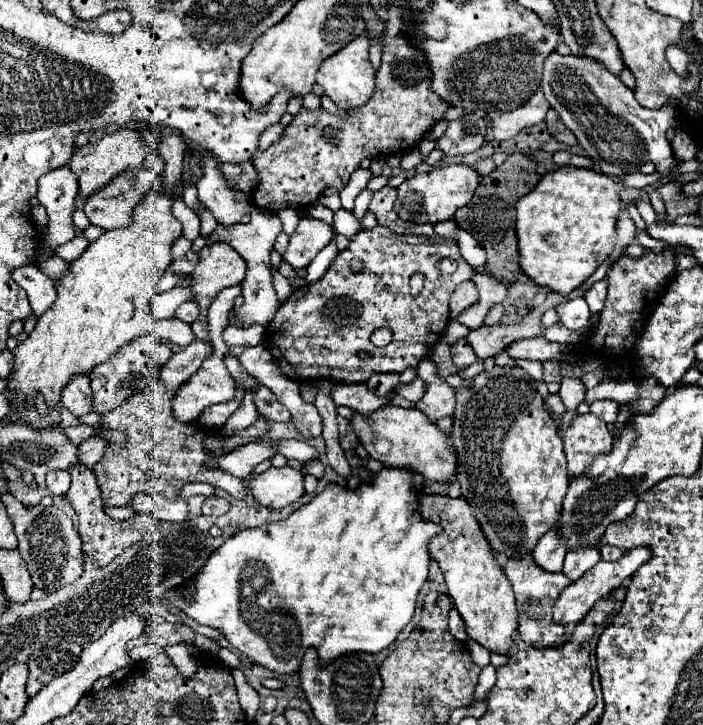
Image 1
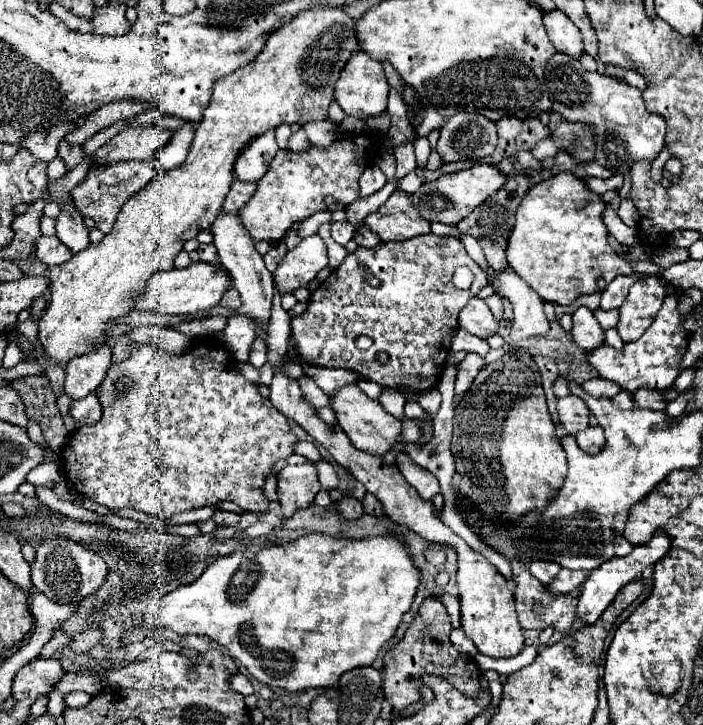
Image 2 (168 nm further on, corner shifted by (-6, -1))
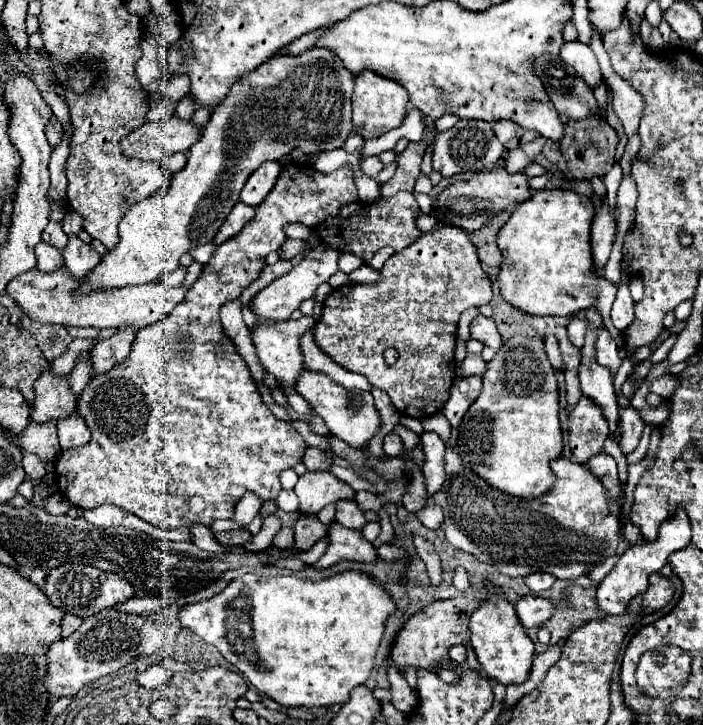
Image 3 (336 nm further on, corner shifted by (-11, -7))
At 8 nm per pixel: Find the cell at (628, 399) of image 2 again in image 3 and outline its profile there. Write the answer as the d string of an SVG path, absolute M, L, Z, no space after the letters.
M632 404L620 410L620 418L622 418L622 438L618 444L624 454L630 454L638 446L638 440L644 430L644 420L640 418L640 412Z

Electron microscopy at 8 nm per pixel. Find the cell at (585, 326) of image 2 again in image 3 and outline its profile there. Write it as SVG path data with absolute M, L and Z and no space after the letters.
M604 328L598 332L598 338L596 338L596 362L600 366L606 366L610 370L610 374L616 374L616 370L622 364L622 360L618 356L618 346L616 346L614 338L610 336L610 332Z

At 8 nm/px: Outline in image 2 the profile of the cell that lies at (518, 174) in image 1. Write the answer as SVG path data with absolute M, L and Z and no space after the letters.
M515 174L515 176L509 176L505 186L493 194L491 198L487 198L487 202L483 206L477 206L469 216L467 220L459 222L457 228L463 232L463 234L469 234L473 238L479 240L483 252L485 252L485 258L489 262L491 268L495 270L507 270L507 258L505 258L505 244L507 244L507 238L511 234L511 228L513 228L513 222L515 222L515 210L519 206L519 202L523 200L527 188L531 186L531 178L529 176L523 176L523 174Z

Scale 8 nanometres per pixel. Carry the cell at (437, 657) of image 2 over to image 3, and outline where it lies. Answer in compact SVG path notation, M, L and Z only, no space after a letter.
M454 596L448 600L436 600L428 606L424 606L420 612L416 612L414 616L408 618L408 622L404 624L404 628L400 630L400 634L394 640L390 658L396 664L398 672L404 676L406 668L424 668L424 670L438 670L438 676L444 682L460 682L460 664L452 662L448 656L450 646L454 644L462 644L468 636L468 620L472 616L472 612L480 606L478 598L472 596Z

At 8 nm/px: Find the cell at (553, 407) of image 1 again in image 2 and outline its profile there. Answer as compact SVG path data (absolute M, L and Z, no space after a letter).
M569 394L557 402L557 414L559 414L559 420L561 420L565 432L571 436L589 428L587 404L573 394Z

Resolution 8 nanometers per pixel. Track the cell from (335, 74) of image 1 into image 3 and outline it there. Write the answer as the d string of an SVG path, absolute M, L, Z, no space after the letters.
M360 72L354 78L354 94L352 94L352 130L362 138L376 138L396 126L400 126L406 118L408 110L408 92L400 88L394 80L384 80L384 76L376 76L372 72Z

